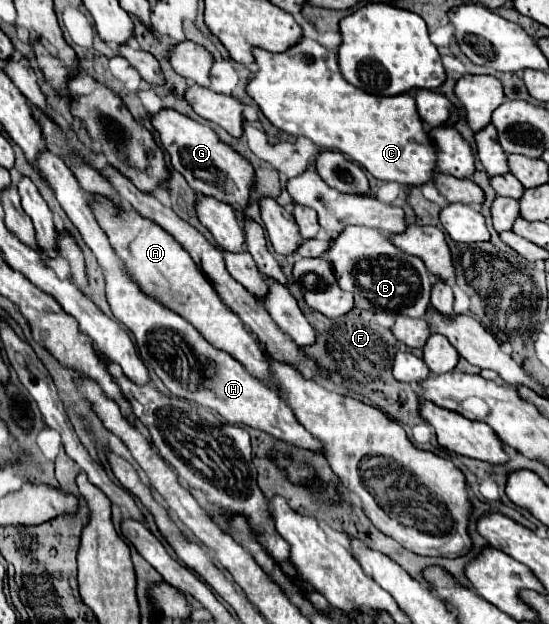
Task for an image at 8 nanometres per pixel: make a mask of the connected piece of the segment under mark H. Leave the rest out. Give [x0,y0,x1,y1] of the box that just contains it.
[39,151,323,453]

